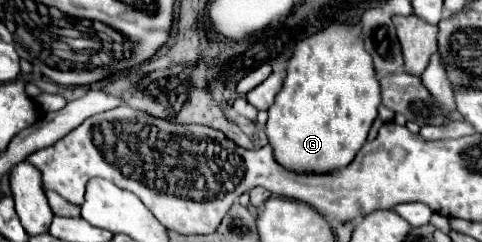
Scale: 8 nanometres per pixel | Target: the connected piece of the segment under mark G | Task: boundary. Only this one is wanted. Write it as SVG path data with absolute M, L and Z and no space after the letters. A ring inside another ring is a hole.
M334 23L322 29L320 33L314 33L298 41L294 55L288 61L288 75L284 79L284 87L276 95L274 105L268 109L266 137L274 149L276 161L294 173L338 171L338 167L350 165L358 149L366 143L368 131L374 119L378 117L380 101L380 87L372 65L372 57L364 51L358 25L346 27Z

